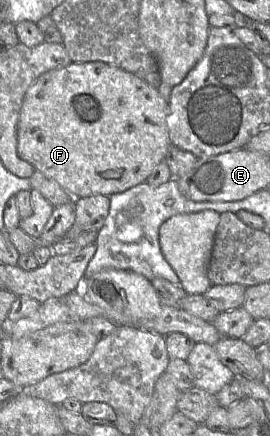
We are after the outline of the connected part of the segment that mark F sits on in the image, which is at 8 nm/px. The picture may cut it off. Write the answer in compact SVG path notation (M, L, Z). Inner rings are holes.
M100 61L71 62L65 67L54 69L41 75L25 93L17 125L17 153L22 160L30 163L36 171L58 182L73 198L98 194L111 196L144 183L158 164L165 159L167 152L172 146L167 127L168 115L169 103L162 98L158 89L151 87L134 74Z

